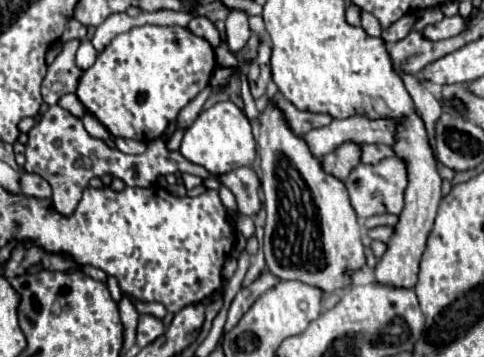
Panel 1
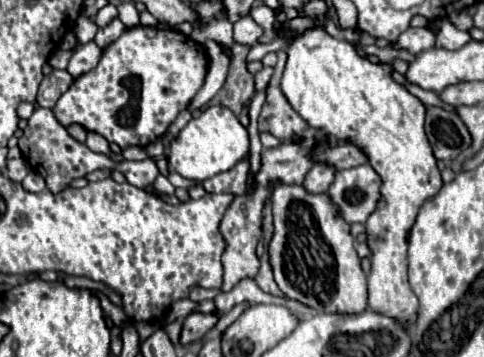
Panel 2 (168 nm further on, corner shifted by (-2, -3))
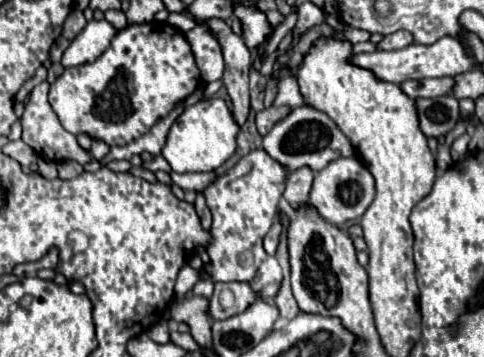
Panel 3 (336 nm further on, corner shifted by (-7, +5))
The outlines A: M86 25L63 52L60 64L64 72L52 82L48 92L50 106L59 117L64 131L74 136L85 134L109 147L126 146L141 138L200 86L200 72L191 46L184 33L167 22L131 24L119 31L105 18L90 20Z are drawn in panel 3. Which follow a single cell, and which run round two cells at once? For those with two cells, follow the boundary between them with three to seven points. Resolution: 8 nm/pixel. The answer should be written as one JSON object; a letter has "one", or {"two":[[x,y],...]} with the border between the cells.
{"A":{"two":[[117,30],[110,39],[108,46],[95,59],[64,68]]}}

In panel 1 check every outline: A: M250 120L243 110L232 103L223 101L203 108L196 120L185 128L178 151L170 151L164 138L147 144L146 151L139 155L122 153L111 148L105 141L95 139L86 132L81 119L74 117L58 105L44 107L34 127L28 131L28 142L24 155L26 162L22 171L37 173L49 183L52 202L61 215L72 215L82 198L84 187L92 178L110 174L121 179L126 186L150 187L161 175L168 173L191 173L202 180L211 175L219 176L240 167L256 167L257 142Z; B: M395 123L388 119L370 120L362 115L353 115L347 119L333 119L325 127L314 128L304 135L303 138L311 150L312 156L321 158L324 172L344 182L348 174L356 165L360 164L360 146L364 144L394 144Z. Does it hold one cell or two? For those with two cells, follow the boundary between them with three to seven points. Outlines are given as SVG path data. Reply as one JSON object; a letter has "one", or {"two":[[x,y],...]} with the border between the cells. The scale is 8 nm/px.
{"A":{"two":[[177,151],[185,159],[203,166],[211,174]]},"B":{"two":[[359,146],[355,142],[344,142],[321,158]]}}

